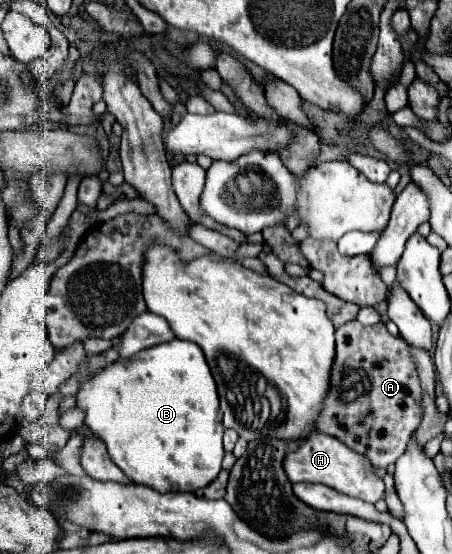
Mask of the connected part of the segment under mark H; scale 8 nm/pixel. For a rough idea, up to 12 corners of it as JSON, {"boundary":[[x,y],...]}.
{"boundary":[[312,432],[284,460],[296,482],[322,482],[370,504],[384,482],[366,456]]}

